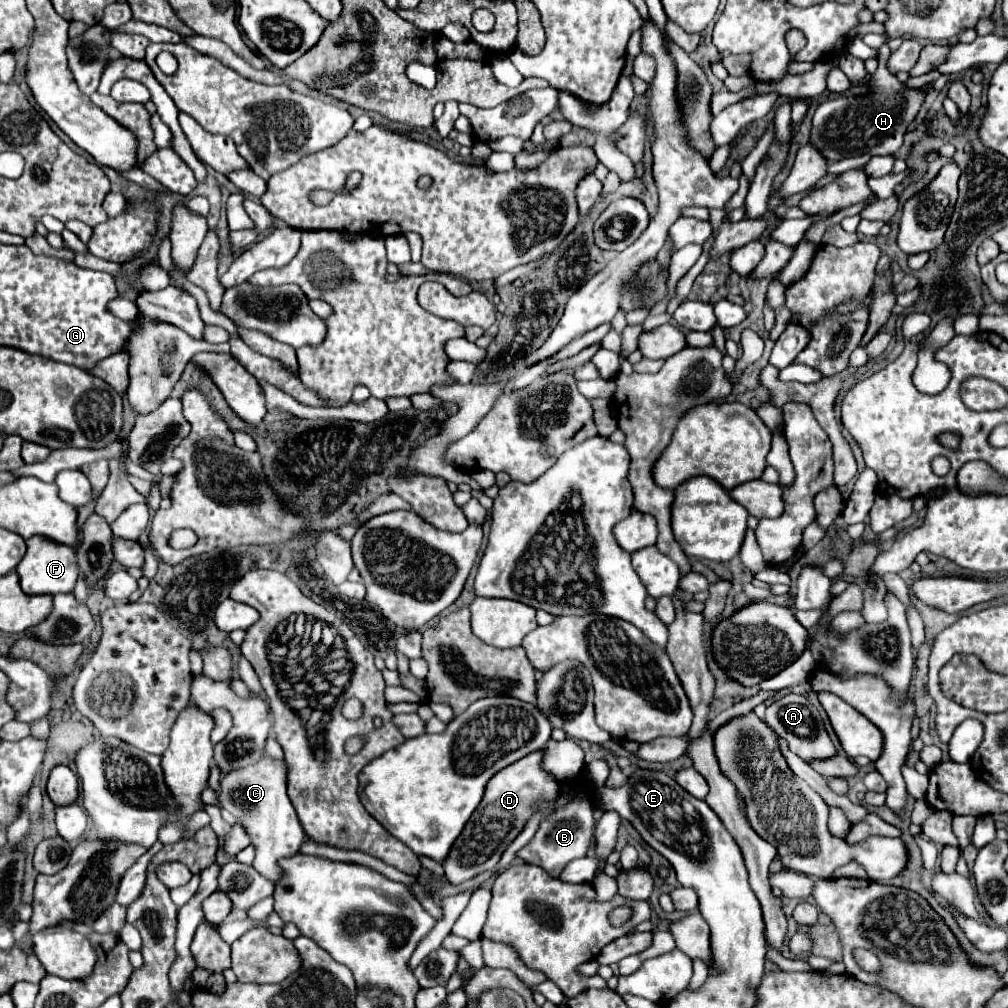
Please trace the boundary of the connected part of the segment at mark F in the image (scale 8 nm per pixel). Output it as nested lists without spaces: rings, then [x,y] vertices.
[[[34,536],[26,540],[28,552],[18,564],[16,572],[20,574],[20,584],[26,594],[58,594],[58,592],[72,592],[74,584],[78,580],[78,566],[76,566],[76,554],[74,548],[62,546],[60,542],[50,542],[50,538]]]

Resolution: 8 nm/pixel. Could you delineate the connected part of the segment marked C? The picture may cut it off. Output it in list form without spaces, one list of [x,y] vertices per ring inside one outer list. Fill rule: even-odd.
[[[264,754],[258,762],[246,768],[232,770],[226,774],[226,778],[222,776],[218,792],[220,808],[236,816],[236,822],[246,830],[246,834],[250,836],[250,844],[256,848],[256,858],[252,862],[254,870],[258,870],[274,884],[278,884],[284,876],[278,860],[296,856],[304,842],[304,830],[286,794],[286,772],[288,770],[284,760],[272,760]]]

